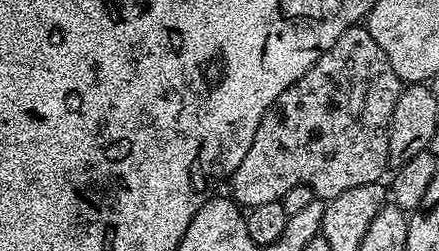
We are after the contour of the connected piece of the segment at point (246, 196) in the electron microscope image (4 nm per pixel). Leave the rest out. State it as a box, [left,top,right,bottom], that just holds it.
[229,25,404,209]

